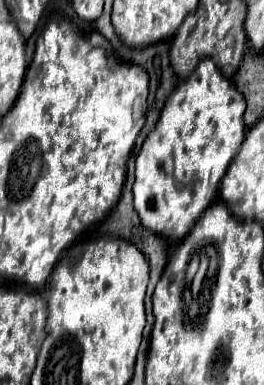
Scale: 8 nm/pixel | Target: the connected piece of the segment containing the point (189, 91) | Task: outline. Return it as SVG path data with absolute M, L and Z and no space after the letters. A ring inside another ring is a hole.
M203 58L195 72L191 72L189 82L181 80L177 88L165 100L165 106L159 114L155 128L147 134L141 152L137 156L135 170L135 212L141 218L141 224L155 230L167 238L185 238L193 228L203 210L215 200L219 182L227 172L229 162L239 152L239 146L245 138L245 98L237 92L237 88L219 72L211 58Z

